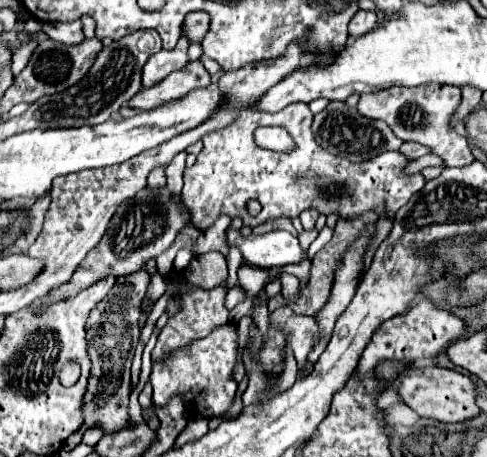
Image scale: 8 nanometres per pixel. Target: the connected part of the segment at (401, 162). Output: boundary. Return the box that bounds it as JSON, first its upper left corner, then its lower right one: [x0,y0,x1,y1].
[184,102,424,230]

